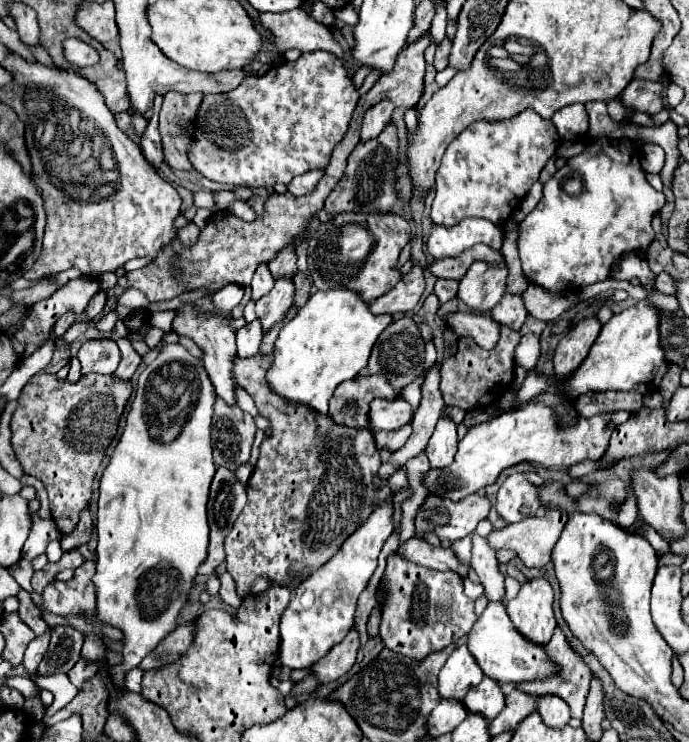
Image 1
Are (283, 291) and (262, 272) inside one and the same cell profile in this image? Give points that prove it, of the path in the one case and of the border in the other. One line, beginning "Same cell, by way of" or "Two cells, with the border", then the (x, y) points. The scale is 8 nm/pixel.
Two cells, with the border (255, 302), (259, 301), (261, 297), (264, 297), (267, 293), (269, 293), (269, 291), (271, 291), (271, 289), (273, 289), (274, 280)

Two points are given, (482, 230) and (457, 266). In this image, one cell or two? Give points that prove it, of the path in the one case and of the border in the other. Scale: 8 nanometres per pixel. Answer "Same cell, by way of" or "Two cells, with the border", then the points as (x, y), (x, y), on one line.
Two cells, with the border (435, 259), (459, 256), (463, 251), (478, 244), (485, 244), (491, 247), (492, 250), (500, 251)

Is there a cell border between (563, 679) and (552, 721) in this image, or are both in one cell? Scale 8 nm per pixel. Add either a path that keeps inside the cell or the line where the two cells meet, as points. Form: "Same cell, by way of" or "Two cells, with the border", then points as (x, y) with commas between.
Two cells, with the border (538, 698), (547, 695), (558, 695), (559, 697), (561, 697), (561, 699), (563, 699), (563, 701), (567, 702), (570, 711), (570, 716), (572, 718)

